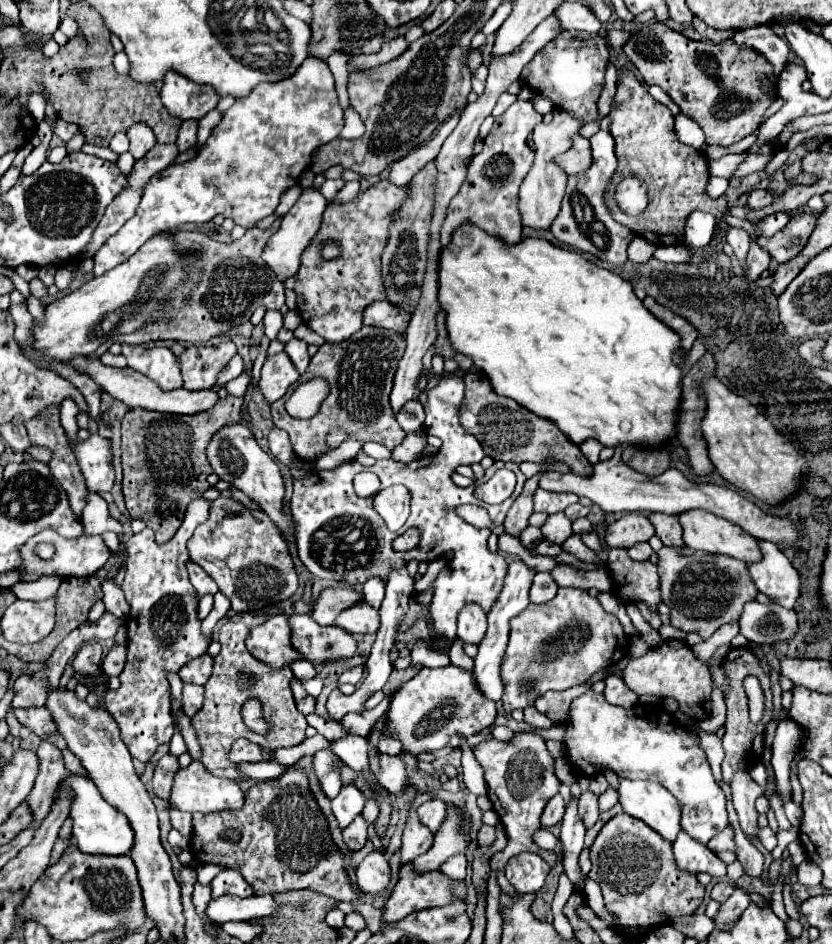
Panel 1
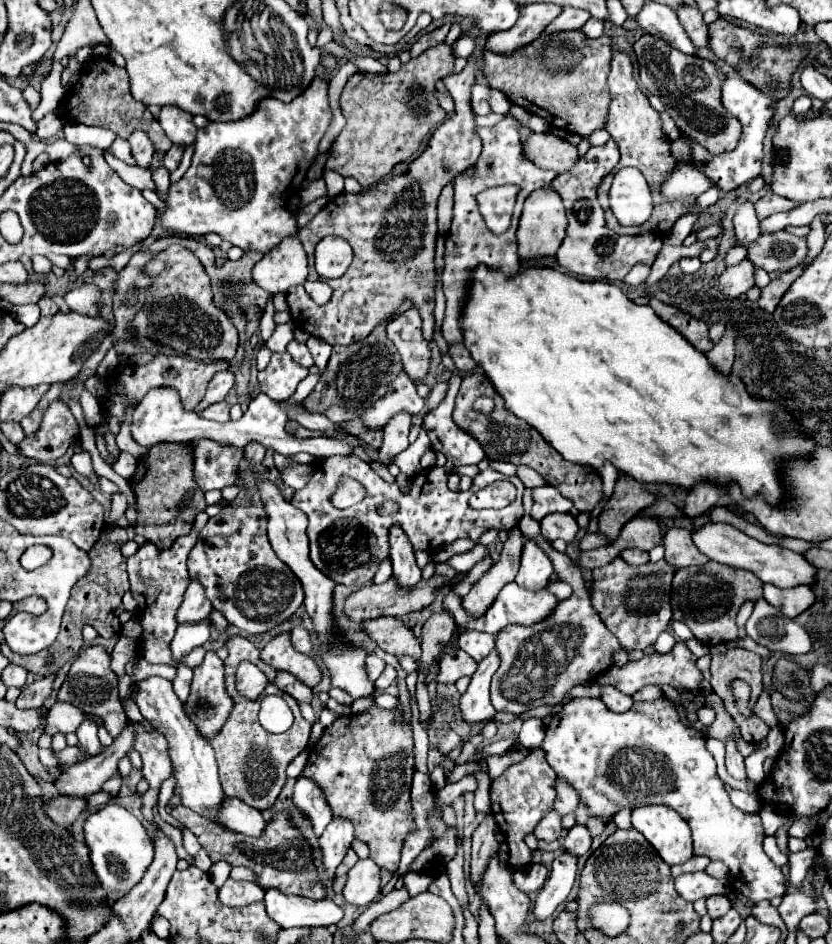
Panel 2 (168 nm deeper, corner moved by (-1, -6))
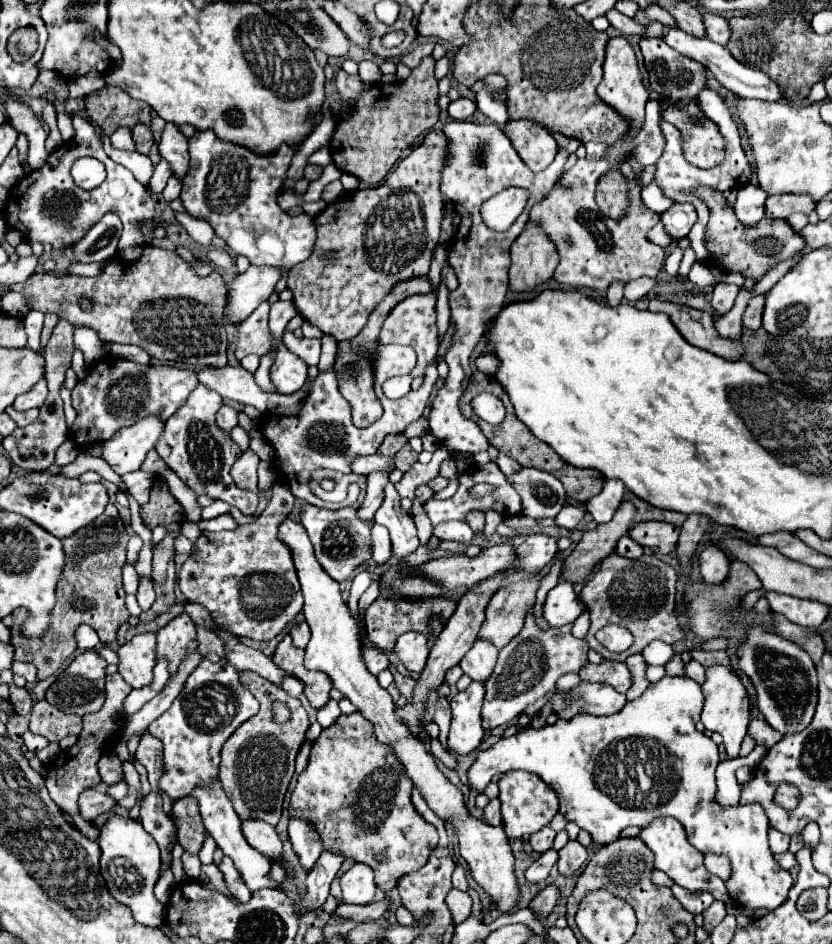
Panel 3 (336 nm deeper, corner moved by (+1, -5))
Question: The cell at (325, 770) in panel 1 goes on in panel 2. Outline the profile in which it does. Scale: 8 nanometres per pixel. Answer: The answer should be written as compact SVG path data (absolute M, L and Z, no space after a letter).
M297 779L293 791L293 805L301 815L309 817L315 835L321 837L331 821L331 807L327 807L323 791L311 779Z

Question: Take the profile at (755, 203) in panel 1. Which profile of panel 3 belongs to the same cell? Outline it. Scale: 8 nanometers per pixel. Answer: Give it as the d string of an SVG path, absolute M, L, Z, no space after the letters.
M781 194L781 196L769 196L765 202L765 216L767 218L787 218L789 214L803 212L809 214L815 208L813 198L809 196L795 196L795 194Z

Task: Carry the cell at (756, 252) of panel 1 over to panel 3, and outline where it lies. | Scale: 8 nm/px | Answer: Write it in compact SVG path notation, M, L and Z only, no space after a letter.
M725 282L715 284L713 300L711 300L713 310L715 310L717 314L727 314L727 312L731 310L737 294L739 294L739 286L735 286L735 284L725 284Z

